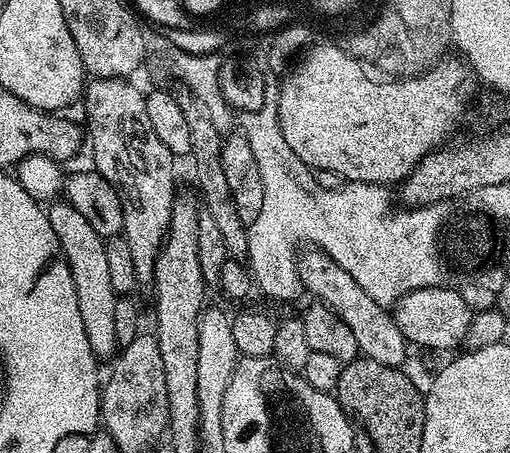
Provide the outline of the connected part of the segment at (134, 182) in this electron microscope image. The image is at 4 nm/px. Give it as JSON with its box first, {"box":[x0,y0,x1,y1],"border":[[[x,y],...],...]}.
{"box":[83,76,175,285],"border":[[[102,76],[90,79],[83,89],[83,124],[87,129],[87,148],[93,151],[92,167],[107,178],[119,194],[123,208],[121,236],[131,250],[137,281],[140,285],[148,285],[171,222],[175,157],[163,142],[159,142],[155,130],[151,130],[146,93],[140,92],[133,82],[129,78],[116,80]]]}

